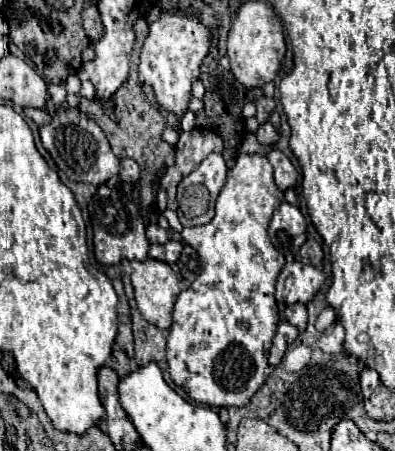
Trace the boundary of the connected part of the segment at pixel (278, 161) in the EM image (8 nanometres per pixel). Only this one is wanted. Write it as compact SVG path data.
M272 148L272 152L268 154L268 160L274 166L274 180L276 180L276 186L280 190L286 190L286 188L296 184L298 170L294 168L294 164L280 150Z

